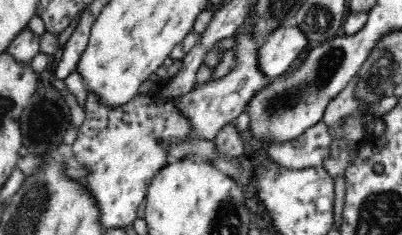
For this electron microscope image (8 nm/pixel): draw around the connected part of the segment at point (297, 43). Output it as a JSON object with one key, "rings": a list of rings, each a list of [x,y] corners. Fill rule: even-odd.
{"rings":[[[279,26],[269,33],[267,41],[258,48],[259,70],[269,78],[276,78],[283,73],[291,71],[303,50],[307,48],[308,38],[305,32],[298,26]]]}

